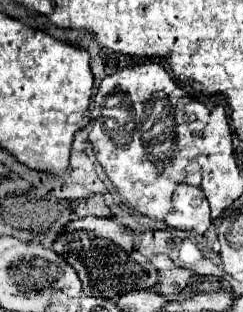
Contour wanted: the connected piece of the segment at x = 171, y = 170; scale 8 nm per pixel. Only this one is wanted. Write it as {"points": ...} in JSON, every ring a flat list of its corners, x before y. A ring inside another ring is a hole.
{"points":[[154,61,118,69,116,73,102,79,90,111,88,139,94,145,98,163,106,169,106,175,110,177,126,205,148,215,150,219,162,221,172,209,172,193,178,183,200,185,202,175,198,157,208,147,208,121,212,121,212,109,216,109,216,105,202,103,192,97,172,77,170,69,164,69,160,63,156,65]]}

